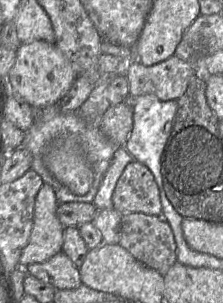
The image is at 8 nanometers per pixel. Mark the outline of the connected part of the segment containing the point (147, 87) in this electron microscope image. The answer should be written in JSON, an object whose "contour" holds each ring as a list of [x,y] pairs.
{"contour":[[[175,54],[152,66],[134,60],[126,72],[129,82],[128,100],[132,104],[132,100],[142,94],[153,94],[162,101],[177,100],[195,75],[196,68]]]}

